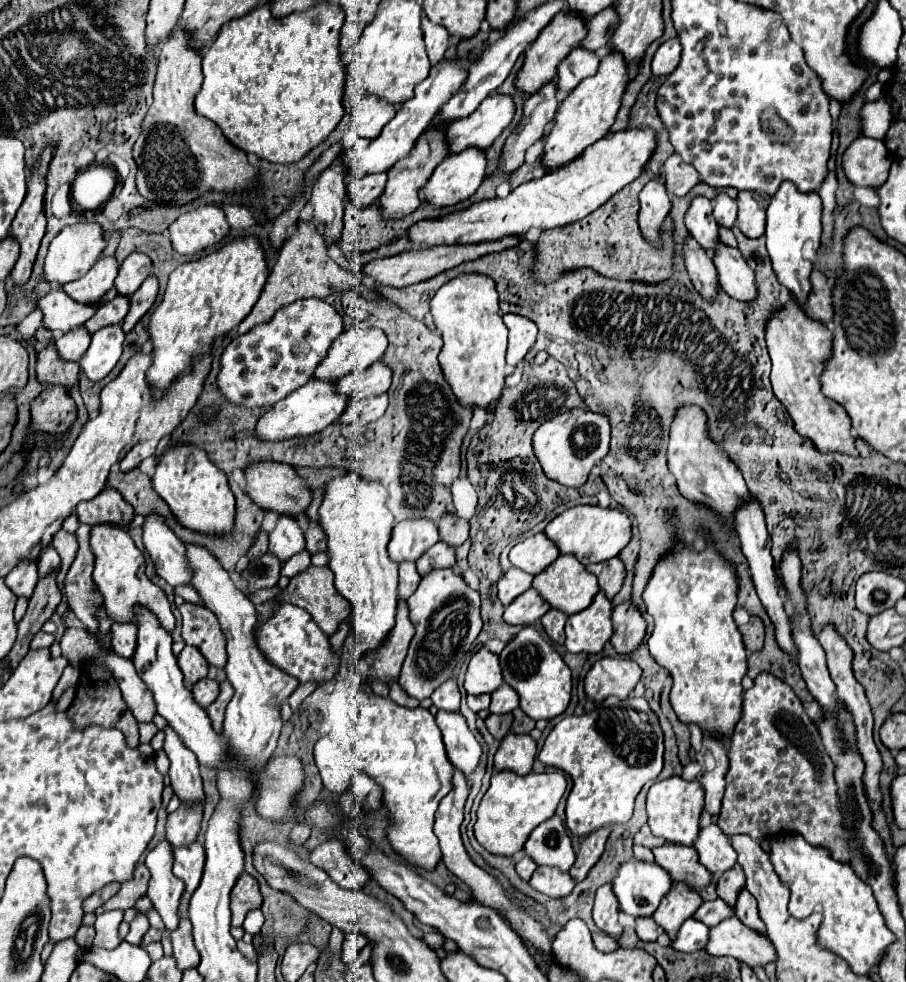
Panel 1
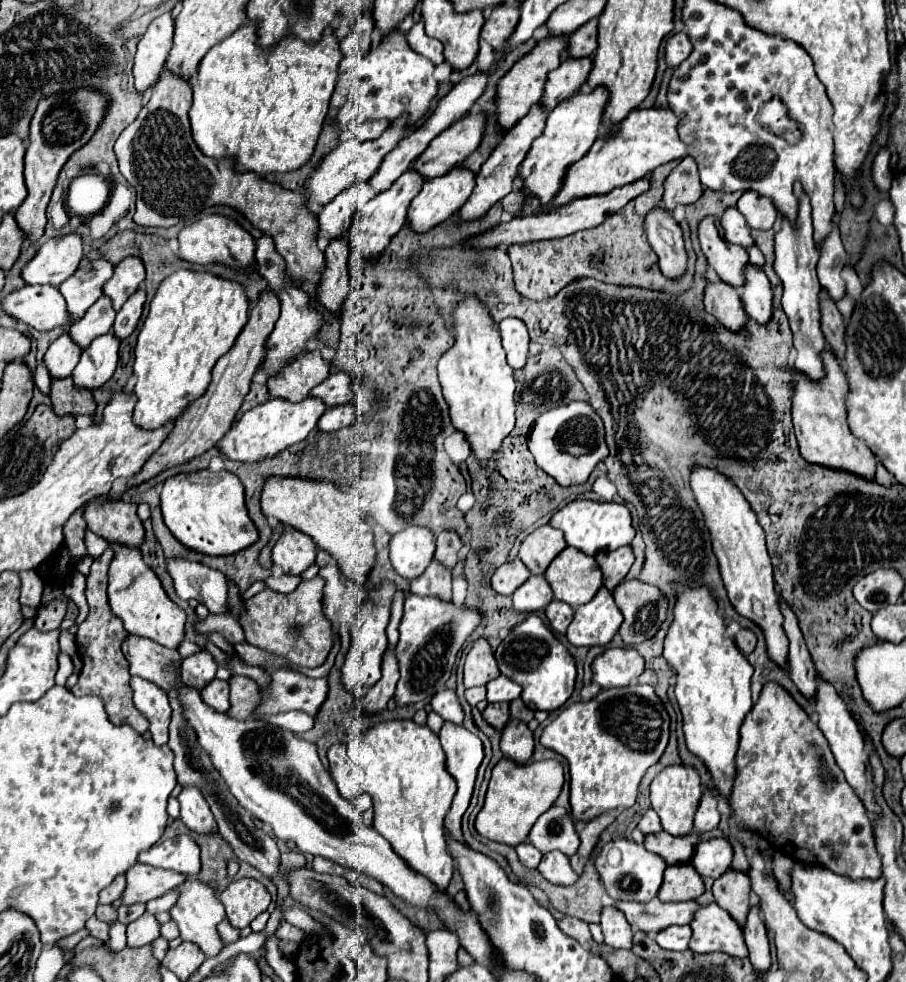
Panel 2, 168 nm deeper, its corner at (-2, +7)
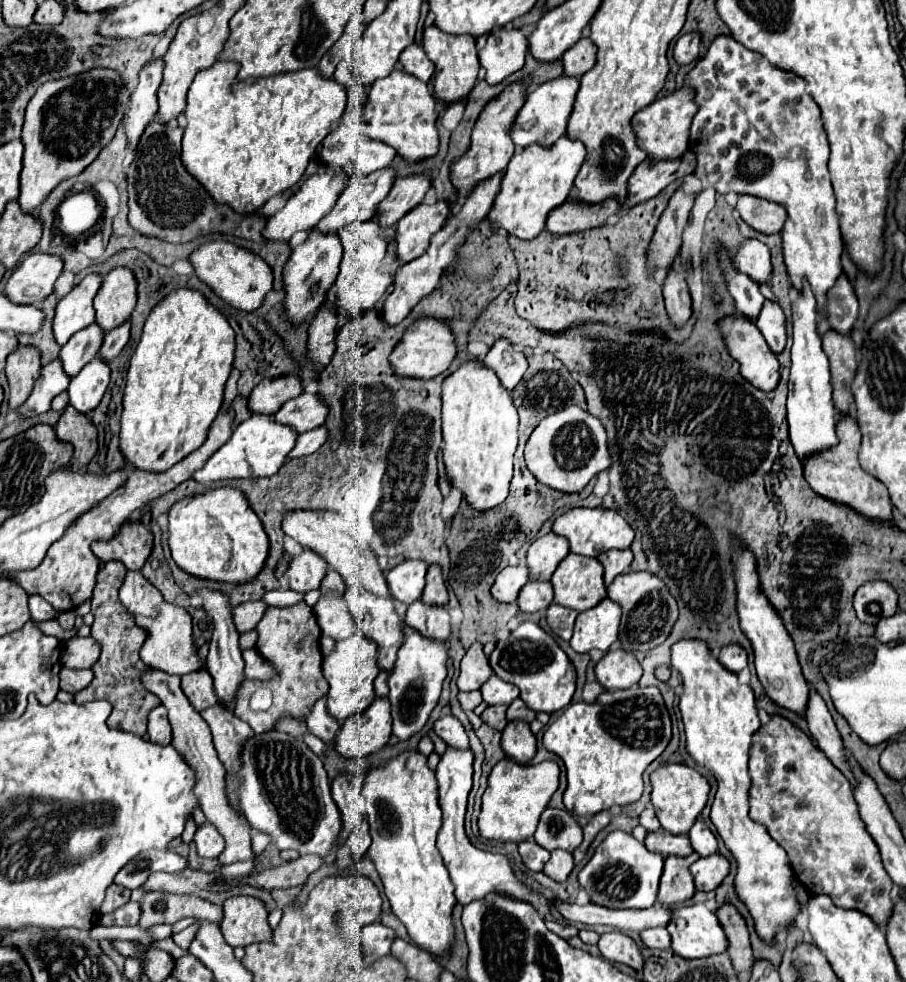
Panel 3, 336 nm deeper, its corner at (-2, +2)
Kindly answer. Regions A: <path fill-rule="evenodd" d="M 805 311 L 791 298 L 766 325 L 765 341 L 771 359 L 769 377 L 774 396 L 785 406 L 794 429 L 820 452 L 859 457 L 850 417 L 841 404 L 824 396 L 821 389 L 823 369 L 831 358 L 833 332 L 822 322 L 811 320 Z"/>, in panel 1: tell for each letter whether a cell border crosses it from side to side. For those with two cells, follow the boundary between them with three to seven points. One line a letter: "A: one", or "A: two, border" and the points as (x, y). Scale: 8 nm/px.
A: one

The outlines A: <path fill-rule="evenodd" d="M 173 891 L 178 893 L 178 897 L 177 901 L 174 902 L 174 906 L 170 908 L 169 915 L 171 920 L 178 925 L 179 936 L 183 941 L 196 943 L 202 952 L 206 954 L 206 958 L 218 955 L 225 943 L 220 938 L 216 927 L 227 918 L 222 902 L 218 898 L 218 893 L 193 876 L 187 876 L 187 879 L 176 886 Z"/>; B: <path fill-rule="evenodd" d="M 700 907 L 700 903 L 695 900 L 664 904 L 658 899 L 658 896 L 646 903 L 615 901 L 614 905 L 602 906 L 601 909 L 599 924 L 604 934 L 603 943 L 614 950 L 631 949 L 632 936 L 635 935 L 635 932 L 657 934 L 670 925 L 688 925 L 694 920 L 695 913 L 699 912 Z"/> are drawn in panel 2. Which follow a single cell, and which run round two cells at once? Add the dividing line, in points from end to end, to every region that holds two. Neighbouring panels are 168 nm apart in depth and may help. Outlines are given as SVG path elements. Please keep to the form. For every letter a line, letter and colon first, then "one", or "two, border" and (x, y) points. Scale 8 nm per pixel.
A: one
B: two, border (614, 904), (623, 914), (634, 932)

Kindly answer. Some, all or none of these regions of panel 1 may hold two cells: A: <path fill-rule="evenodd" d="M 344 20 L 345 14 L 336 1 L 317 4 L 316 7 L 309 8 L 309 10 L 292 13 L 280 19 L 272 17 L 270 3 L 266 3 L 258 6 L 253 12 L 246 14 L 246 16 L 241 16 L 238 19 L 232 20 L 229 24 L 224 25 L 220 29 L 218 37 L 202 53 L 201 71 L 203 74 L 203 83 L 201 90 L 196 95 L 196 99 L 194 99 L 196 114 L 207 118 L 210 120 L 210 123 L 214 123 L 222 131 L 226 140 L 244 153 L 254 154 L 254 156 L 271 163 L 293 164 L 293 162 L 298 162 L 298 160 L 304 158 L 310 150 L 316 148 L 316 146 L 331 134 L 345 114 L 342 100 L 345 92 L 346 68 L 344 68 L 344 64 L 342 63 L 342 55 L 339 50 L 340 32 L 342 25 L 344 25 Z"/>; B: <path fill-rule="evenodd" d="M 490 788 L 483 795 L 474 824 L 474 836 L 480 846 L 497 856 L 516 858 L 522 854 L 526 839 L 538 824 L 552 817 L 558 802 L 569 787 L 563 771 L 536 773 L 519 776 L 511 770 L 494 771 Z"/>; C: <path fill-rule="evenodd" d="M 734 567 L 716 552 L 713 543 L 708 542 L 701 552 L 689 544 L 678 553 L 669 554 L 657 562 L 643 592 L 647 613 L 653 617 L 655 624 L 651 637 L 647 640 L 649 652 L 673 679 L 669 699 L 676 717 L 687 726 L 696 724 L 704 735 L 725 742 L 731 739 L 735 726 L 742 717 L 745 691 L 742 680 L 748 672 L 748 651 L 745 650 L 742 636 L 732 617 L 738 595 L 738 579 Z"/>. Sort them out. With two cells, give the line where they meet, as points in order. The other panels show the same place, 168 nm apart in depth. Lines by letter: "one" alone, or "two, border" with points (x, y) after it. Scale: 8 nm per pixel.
A: one
B: one
C: one

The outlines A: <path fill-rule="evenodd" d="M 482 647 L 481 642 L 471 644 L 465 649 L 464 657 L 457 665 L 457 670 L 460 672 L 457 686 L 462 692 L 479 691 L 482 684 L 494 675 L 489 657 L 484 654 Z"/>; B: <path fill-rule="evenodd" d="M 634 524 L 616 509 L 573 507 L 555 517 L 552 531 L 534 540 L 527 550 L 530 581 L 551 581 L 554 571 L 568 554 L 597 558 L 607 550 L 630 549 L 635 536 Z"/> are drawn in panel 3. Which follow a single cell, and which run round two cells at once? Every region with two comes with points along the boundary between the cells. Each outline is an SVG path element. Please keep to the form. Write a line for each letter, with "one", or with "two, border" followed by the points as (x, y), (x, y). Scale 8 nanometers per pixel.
A: one
B: two, border (551, 531), (563, 535), (567, 539), (571, 552)

